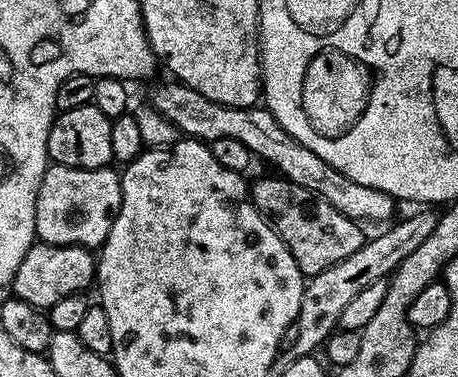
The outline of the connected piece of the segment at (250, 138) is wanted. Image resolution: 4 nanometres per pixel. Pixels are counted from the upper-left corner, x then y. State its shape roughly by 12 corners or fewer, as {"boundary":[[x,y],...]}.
{"boundary":[[180,82],[148,103],[194,140],[235,138],[358,222],[395,201],[307,150],[264,106],[211,102]]}

